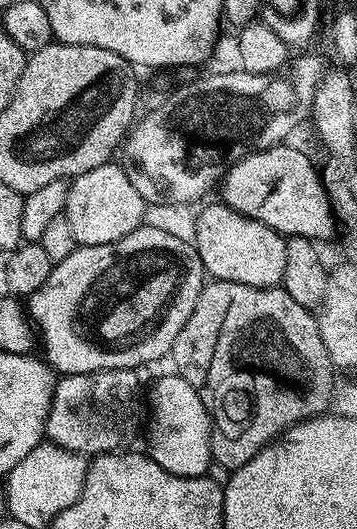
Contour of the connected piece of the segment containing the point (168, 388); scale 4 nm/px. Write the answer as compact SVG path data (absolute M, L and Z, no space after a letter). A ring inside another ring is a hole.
M178 374L161 377L151 388L149 396L147 395L147 417L149 422L145 424L145 434L147 430L147 450L148 457L160 464L166 471L173 472L182 478L204 477L212 465L211 456L211 417L208 416L208 410L197 396L196 390L188 381Z

